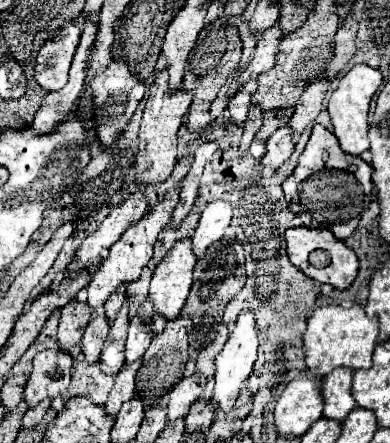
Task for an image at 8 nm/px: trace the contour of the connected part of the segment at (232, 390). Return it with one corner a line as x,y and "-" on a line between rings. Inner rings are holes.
244,310
236,324
230,328
230,338
224,344
222,352
216,356
216,376
214,376
214,392
212,392
212,402
218,404
216,412
230,412
242,384
246,378
252,374
252,366
256,362
256,352
258,352
258,334
256,334
256,314
252,310

